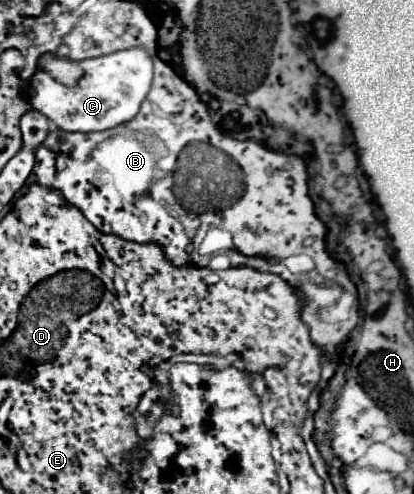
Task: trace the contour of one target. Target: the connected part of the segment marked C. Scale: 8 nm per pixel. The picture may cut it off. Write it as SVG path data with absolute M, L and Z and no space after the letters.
M137 47L75 63L83 67L85 75L73 87L61 85L59 79L53 79L47 71L41 71L38 65L27 93L31 107L47 115L59 129L81 133L117 127L139 113L139 105L147 97L153 79L153 59L145 49Z

